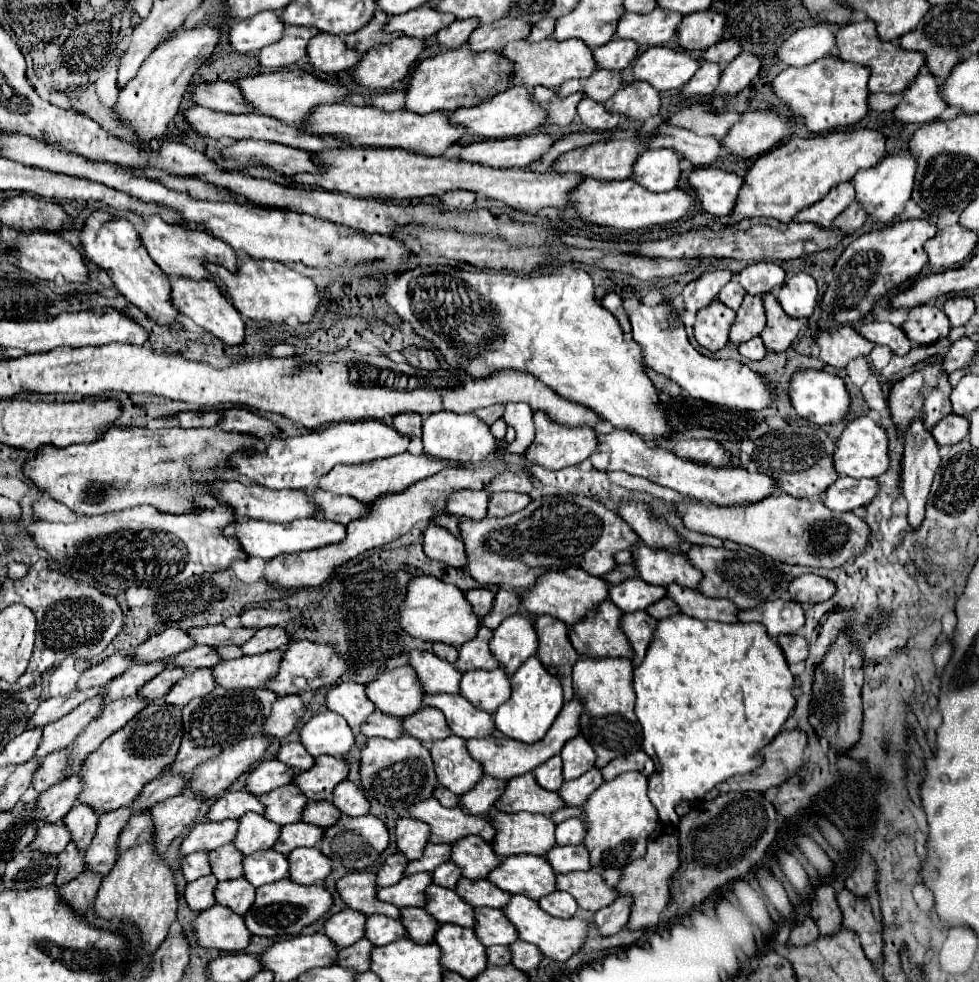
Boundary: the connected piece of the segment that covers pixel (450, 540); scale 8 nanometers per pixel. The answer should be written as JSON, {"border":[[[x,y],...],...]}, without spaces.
{"border":[[[434,523],[424,527],[424,553],[430,559],[442,561],[456,569],[464,569],[466,565],[466,547],[462,547],[462,541]]]}

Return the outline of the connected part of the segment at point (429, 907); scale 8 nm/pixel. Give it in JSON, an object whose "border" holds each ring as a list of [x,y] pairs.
{"border":[[[430,885],[426,889],[426,911],[434,915],[438,923],[454,923],[462,927],[474,927],[474,907],[466,905],[454,889]]]}

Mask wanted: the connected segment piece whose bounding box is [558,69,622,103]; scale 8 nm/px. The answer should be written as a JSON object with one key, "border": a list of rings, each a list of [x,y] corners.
{"border":[[[598,69],[596,73],[592,73],[586,79],[570,79],[566,81],[560,89],[558,95],[566,97],[570,93],[582,91],[586,93],[590,99],[604,103],[606,99],[610,99],[618,89],[622,87],[622,75],[620,73],[610,73],[608,69]]]}

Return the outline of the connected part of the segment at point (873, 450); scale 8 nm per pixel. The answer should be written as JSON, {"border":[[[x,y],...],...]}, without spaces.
{"border":[[[858,417],[854,421],[848,423],[848,427],[844,429],[842,437],[836,441],[836,453],[834,453],[834,465],[838,475],[848,475],[854,479],[876,479],[882,473],[886,473],[886,469],[890,469],[890,455],[888,455],[888,435],[886,431],[874,423],[870,417]]]}

